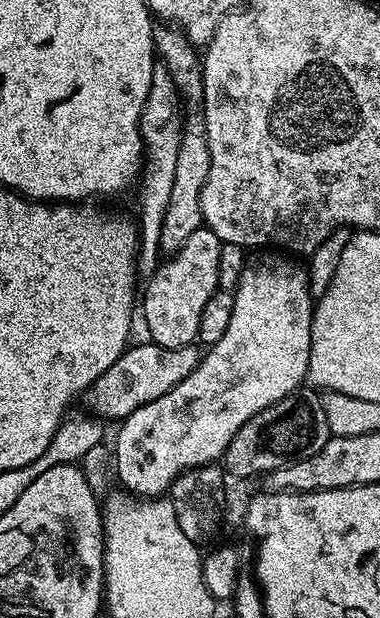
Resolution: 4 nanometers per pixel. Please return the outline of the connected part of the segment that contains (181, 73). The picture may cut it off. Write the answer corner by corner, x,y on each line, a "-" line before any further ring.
175,27
160,28
157,28
154,33
154,53
162,62
162,67
168,72
170,79
174,79
174,87
180,93
183,112
187,114
183,118
180,130
178,164
174,170
174,188
170,191
170,203
166,203
166,215
162,219
162,231
160,232
160,252
164,255
171,255
177,253
182,247
182,243
186,243
186,239
190,239
190,235
194,235
194,231
198,231
202,227
200,200
202,199
202,187
206,187
206,175
210,175
210,147
206,139
206,119
202,112
204,107
204,67
201,54
198,52
197,46
191,45
179,29

